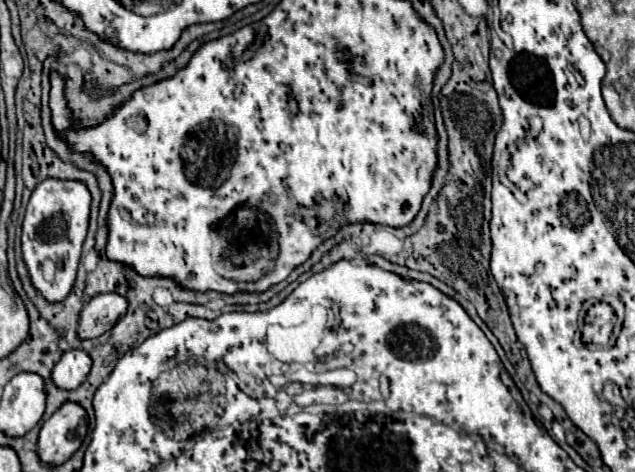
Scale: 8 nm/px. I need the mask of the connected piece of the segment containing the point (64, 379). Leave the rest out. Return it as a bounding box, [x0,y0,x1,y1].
[52,351,90,391]

